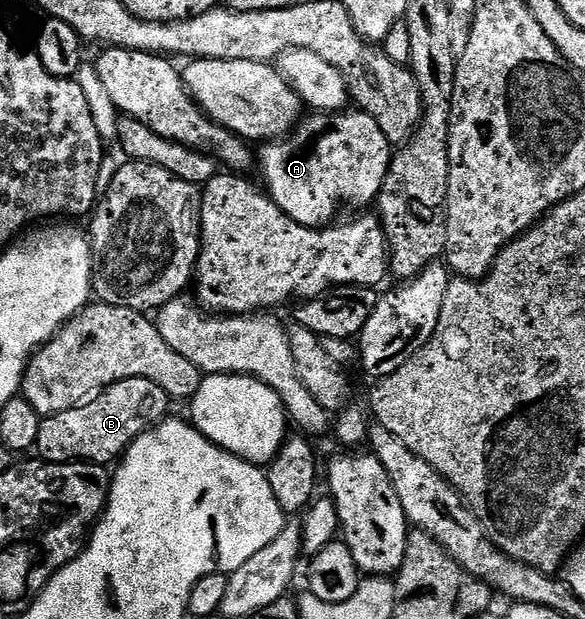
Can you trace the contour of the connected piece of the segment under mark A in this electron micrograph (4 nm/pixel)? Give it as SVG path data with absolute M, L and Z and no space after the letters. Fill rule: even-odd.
M364 111L309 115L300 118L290 133L264 142L257 163L263 166L267 194L290 219L306 227L326 227L338 216L339 207L367 209L378 200L389 173L393 144Z

